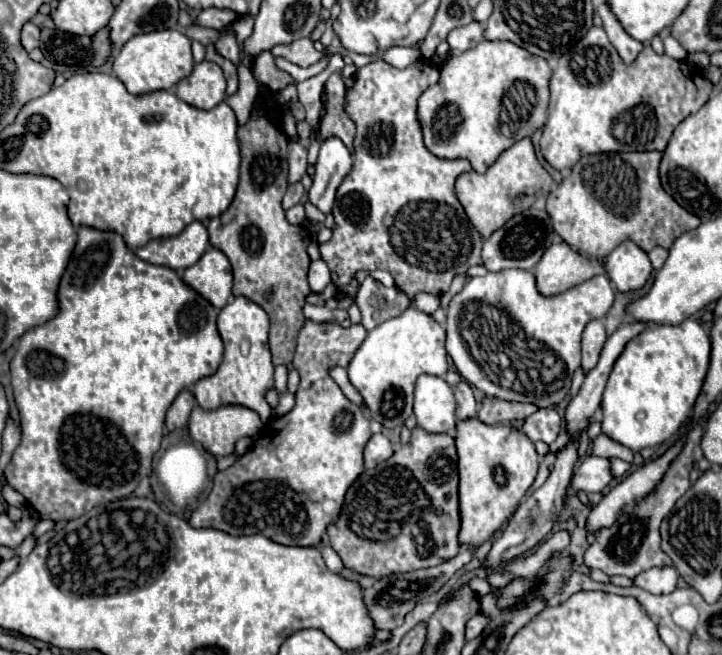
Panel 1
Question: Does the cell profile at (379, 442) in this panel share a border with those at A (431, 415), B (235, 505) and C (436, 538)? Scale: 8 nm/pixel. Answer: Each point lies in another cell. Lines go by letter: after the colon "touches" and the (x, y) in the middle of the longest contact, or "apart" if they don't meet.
A: apart
B: touches (363, 451)
C: touches (381, 461)

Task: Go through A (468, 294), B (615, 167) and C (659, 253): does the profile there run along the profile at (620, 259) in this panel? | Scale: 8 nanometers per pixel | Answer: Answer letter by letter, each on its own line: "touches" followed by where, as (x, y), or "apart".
A: touches (610, 280)
B: touches (629, 240)
C: touches (650, 261)

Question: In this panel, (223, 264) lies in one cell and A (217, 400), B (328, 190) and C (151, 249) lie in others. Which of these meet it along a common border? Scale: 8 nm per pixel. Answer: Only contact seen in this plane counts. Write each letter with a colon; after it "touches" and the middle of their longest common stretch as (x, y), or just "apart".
A: touches (226, 304)
B: apart
C: touches (196, 260)

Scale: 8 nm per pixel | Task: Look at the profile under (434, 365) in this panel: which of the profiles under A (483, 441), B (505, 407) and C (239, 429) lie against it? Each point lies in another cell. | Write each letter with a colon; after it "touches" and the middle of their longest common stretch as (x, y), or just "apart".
A: apart
B: apart
C: apart

